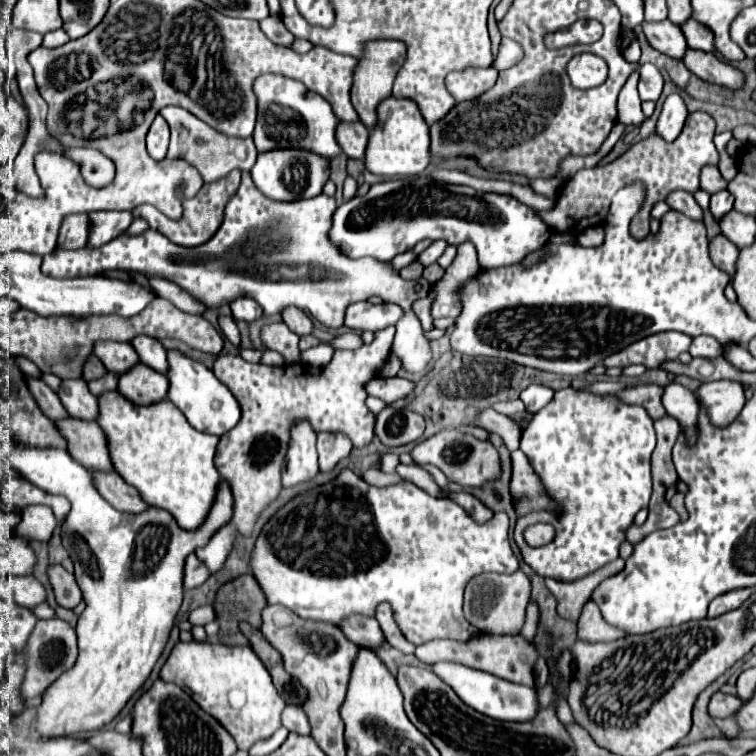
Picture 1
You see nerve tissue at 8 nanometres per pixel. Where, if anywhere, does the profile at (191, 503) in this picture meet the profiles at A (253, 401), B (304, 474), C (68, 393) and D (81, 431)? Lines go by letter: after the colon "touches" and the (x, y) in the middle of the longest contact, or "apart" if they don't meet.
A: touches (214, 460)
B: apart
C: touches (98, 409)
D: touches (107, 446)

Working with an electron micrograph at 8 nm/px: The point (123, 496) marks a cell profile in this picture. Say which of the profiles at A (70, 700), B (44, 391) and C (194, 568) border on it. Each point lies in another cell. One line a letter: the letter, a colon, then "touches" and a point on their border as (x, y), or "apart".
A: touches (112, 504)
B: apart
C: apart

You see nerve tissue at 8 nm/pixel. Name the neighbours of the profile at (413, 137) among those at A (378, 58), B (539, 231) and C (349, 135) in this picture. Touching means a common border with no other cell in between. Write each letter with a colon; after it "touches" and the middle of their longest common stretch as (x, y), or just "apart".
A: touches (376, 112)
B: touches (404, 177)
C: touches (367, 144)

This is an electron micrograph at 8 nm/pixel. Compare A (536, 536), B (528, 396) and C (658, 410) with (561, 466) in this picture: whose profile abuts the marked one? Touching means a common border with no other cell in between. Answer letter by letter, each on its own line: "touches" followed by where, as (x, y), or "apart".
A: touches (536, 524)
B: touches (544, 406)
C: touches (635, 404)

